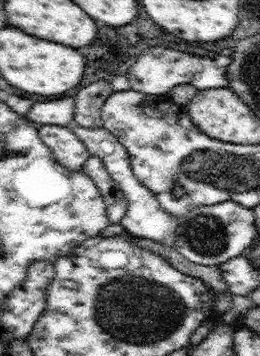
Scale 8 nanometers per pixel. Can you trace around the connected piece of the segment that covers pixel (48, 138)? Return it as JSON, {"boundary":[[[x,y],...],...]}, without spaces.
{"boundary":[[[41,125],[37,130],[41,141],[52,150],[59,165],[73,172],[83,170],[91,154],[72,130],[57,125]]]}

